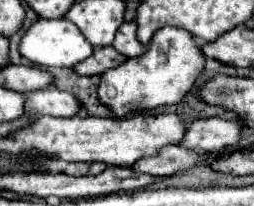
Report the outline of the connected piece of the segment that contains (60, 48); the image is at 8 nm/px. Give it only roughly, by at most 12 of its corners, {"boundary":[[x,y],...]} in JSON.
{"boundary":[[39,18],[19,52],[41,68],[73,68],[93,46],[69,20]]}

